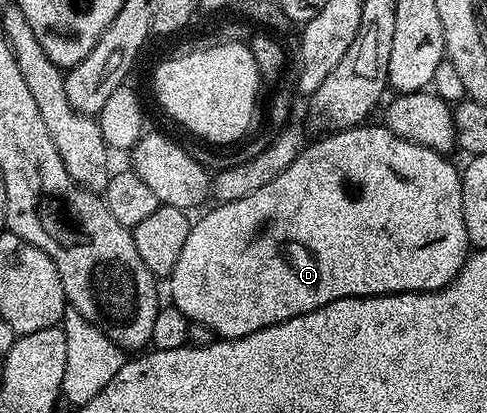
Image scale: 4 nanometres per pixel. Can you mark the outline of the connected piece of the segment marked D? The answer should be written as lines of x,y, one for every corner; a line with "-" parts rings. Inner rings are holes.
363,123
353,129
339,129
331,132
330,137
322,137
318,142
307,144
298,158
272,183
260,187
252,195
235,201
223,201
215,204
215,209
207,208
202,218
195,220
190,226
188,240
180,250
180,259
176,259
176,267
170,272
169,300
191,321
199,321
214,329
219,338
247,337
264,327
272,327
292,319
296,315
304,315
308,311
316,311
320,307
332,304
336,299
345,297
379,297
385,293
430,293
433,289
442,289
454,280
454,276
466,262
468,250
471,248
468,231
464,227
464,207
462,206
462,178
459,166
454,166
449,156
432,151
423,145
400,139
385,124
370,125

